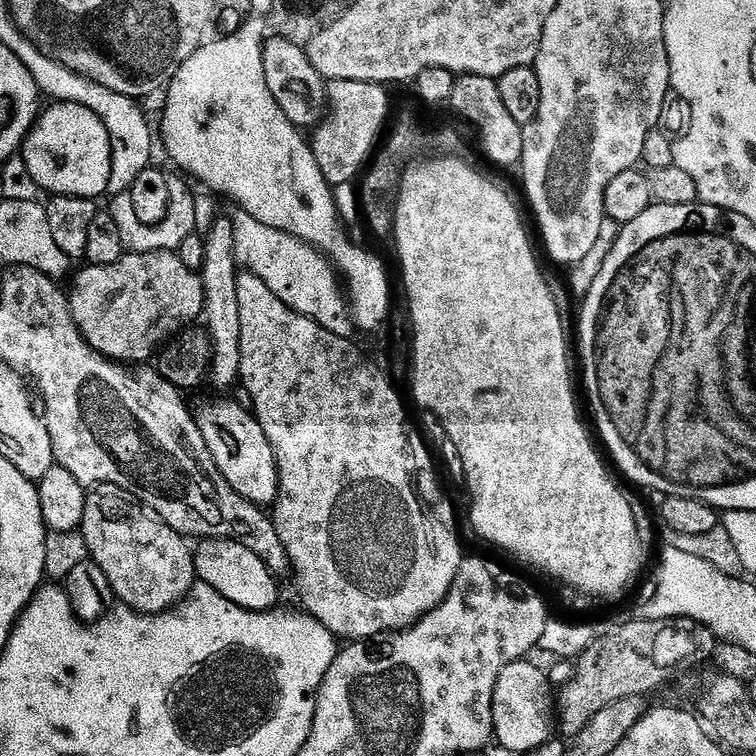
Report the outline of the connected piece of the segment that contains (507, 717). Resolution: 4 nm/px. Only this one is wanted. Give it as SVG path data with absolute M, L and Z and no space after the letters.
M527 659L506 666L492 695L492 730L495 743L508 752L532 752L540 748L554 732L554 688L548 685L548 676Z

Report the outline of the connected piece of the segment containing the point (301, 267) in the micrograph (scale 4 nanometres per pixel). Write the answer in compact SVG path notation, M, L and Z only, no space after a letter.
M240 210L237 213L231 217L237 265L262 278L273 294L298 314L318 322L334 334L351 337L354 316L333 265L296 236L258 222L251 212Z

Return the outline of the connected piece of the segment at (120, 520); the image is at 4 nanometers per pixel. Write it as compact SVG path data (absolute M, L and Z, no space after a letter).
M96 490L85 499L82 535L89 557L108 579L115 599L137 614L159 616L175 609L197 583L189 541L119 491Z

